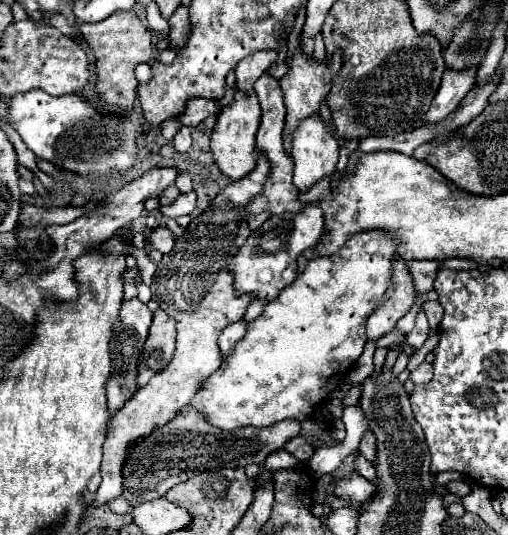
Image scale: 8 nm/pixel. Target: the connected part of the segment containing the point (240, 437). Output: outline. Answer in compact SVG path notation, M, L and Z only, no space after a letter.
M191 405L179 411L175 419L157 427L145 439L139 439L127 453L123 465L123 497L131 507L163 497L171 487L191 479L203 471L217 471L225 467L245 467L249 463L263 463L265 455L281 449L285 441L299 435L299 421L285 419L269 427L241 427L235 431L221 431L213 427Z

